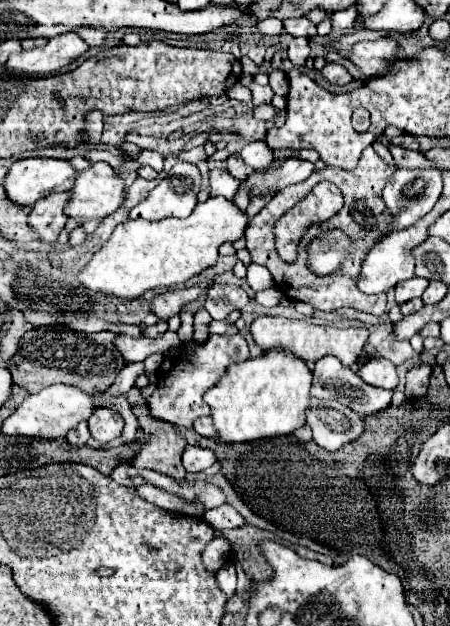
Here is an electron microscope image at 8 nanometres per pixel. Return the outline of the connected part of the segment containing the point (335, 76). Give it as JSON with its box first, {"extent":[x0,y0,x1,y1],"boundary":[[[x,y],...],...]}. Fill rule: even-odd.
{"extent":[322,63,352,85],"boundary":[[[326,63],[326,67],[322,69],[322,75],[338,85],[346,85],[352,81],[352,75],[346,71],[346,67],[342,67],[340,63]]]}

